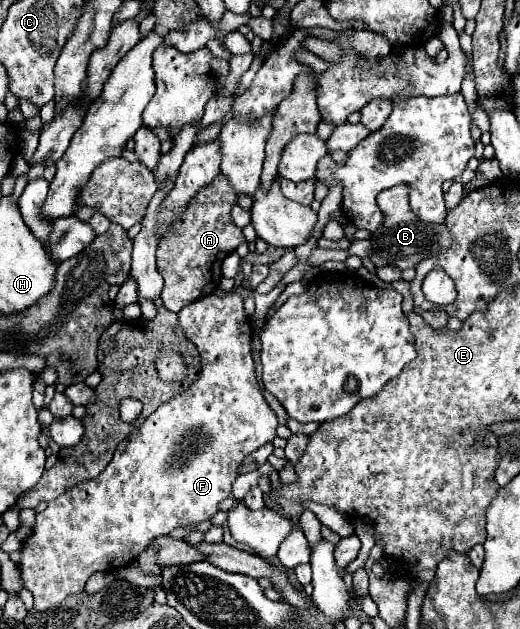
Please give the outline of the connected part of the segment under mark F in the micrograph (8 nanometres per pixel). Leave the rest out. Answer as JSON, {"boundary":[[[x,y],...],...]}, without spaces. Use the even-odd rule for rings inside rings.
{"boundary":[[[238,293],[202,297],[186,305],[178,313],[178,321],[186,337],[200,351],[200,379],[158,407],[140,429],[134,429],[120,447],[116,447],[114,459],[96,479],[78,483],[48,503],[42,513],[36,513],[36,525],[22,545],[22,559],[18,563],[24,587],[34,595],[36,611],[60,605],[68,595],[82,593],[92,573],[116,571],[130,565],[156,537],[170,535],[176,527],[198,525],[212,519],[218,513],[218,505],[232,495],[232,483],[238,477],[238,467],[244,457],[276,437],[278,419],[266,403],[254,375],[250,351],[252,323],[244,313],[242,297]]]}

